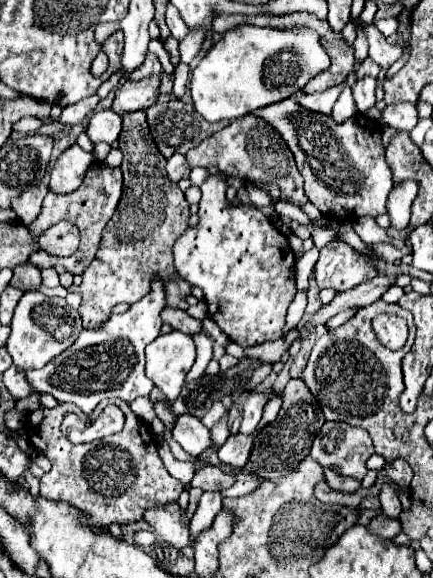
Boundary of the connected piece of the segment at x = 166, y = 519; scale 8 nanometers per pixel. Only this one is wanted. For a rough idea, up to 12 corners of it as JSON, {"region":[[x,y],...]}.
{"region":[[178,503],[150,505],[144,521],[160,541],[184,549],[196,541],[186,509]]}

